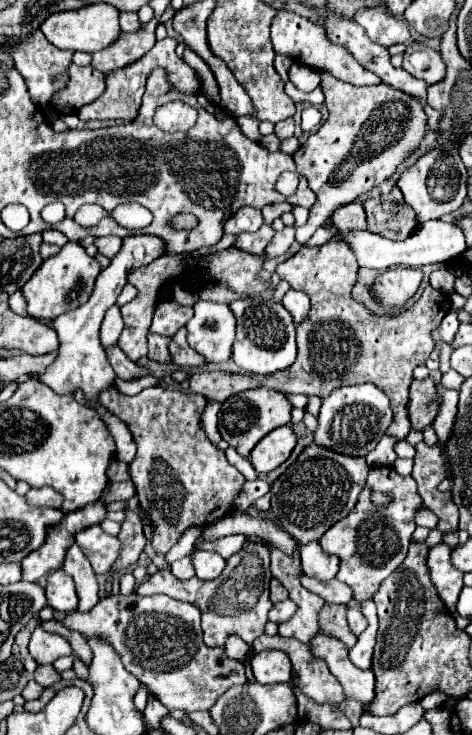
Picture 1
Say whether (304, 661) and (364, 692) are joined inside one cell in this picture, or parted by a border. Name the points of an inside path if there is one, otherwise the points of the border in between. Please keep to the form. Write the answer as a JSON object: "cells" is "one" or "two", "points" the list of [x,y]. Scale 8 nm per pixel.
{"cells":"two","points":[[310,643],[312,654],[327,664],[328,670],[342,685],[345,699]]}

